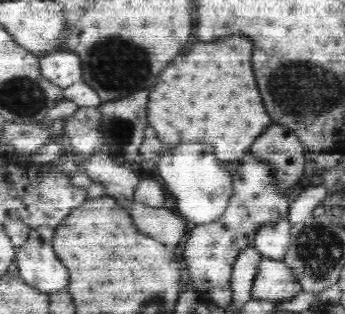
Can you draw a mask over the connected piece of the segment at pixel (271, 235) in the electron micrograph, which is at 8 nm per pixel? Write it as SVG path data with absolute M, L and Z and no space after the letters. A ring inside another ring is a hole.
M287 220L263 224L254 239L254 246L262 259L284 261L290 246L292 224Z

